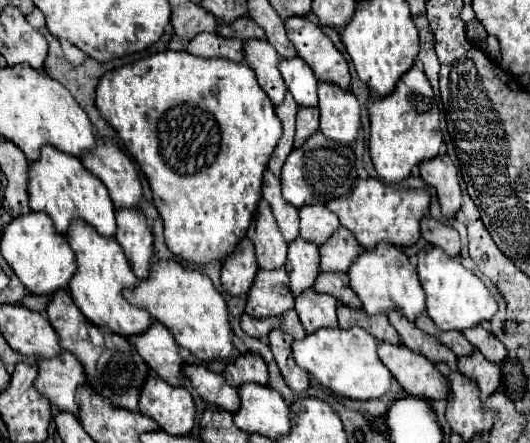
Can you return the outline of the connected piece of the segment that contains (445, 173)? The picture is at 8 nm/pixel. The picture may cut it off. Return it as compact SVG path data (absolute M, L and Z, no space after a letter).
M436 155L436 159L420 163L420 175L428 185L436 189L442 215L446 219L450 219L454 213L460 211L462 205L460 183L456 177L456 167L448 155Z

